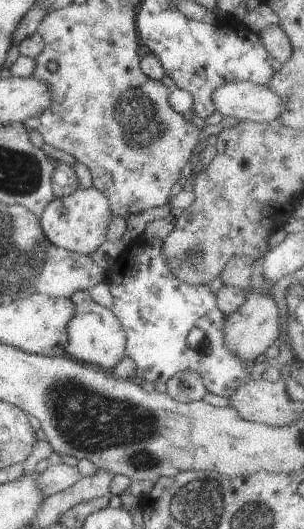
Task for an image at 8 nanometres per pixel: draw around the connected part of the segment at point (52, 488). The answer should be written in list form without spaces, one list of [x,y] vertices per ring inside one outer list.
[[[57,464],[49,465],[46,471],[34,476],[34,481],[36,481],[40,493],[49,496],[68,489],[82,477],[76,466]]]

